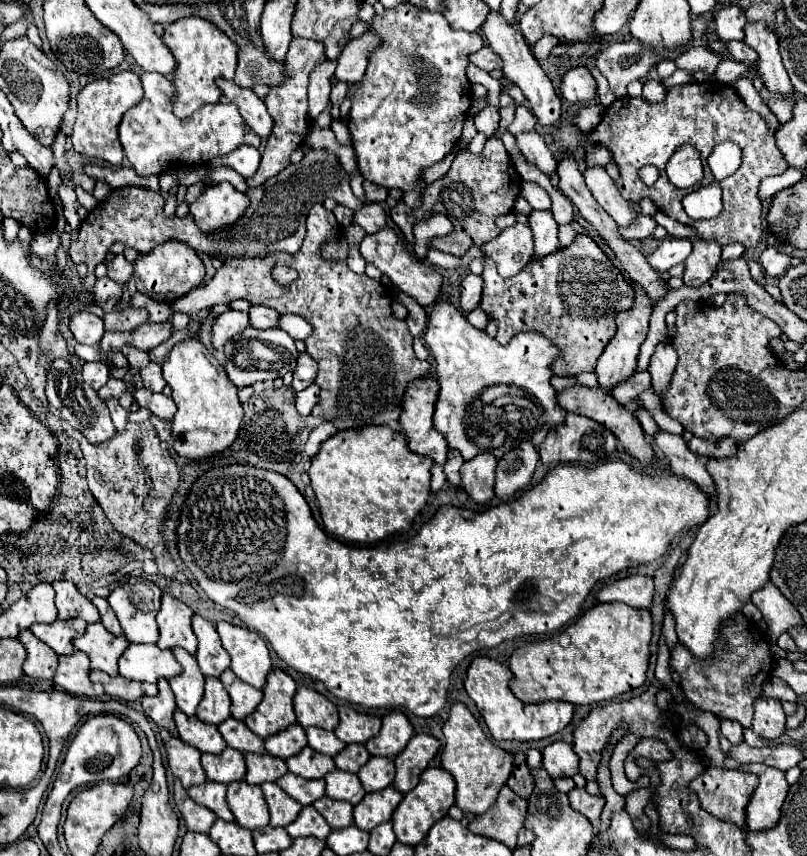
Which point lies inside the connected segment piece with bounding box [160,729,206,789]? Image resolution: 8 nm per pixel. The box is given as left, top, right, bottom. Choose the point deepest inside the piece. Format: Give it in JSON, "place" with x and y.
{"place":[184,761]}

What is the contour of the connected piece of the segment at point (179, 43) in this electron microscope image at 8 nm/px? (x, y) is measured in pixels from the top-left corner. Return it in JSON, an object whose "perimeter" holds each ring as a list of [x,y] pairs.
{"perimeter":[[[188,17],[172,25],[166,25],[162,41],[170,49],[170,53],[174,53],[174,59],[176,59],[176,75],[172,81],[174,85],[172,107],[174,107],[176,117],[186,119],[200,107],[208,103],[218,103],[222,93],[214,81],[218,77],[224,77],[224,79],[234,77],[236,53],[238,53],[236,43],[230,41],[216,25],[200,17]]]}

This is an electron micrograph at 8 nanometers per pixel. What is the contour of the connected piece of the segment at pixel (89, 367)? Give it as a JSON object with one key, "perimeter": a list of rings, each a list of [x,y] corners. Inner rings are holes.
{"perimeter":[[[84,363],[84,367],[82,367],[82,377],[84,377],[84,381],[86,381],[94,391],[98,391],[98,389],[104,387],[106,381],[110,379],[110,371],[108,371],[108,367],[104,367],[102,363]]]}

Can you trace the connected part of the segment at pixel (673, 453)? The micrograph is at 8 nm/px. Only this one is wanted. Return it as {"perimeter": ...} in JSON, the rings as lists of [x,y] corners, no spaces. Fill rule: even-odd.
{"perimeter":[[[658,431],[654,435],[654,443],[658,445],[660,453],[666,455],[674,475],[680,475],[680,477],[686,477],[688,481],[694,481],[694,485],[698,489],[702,489],[708,497],[716,495],[714,481],[712,481],[710,473],[706,471],[708,457],[692,453],[680,435],[672,435],[666,431]]]}

